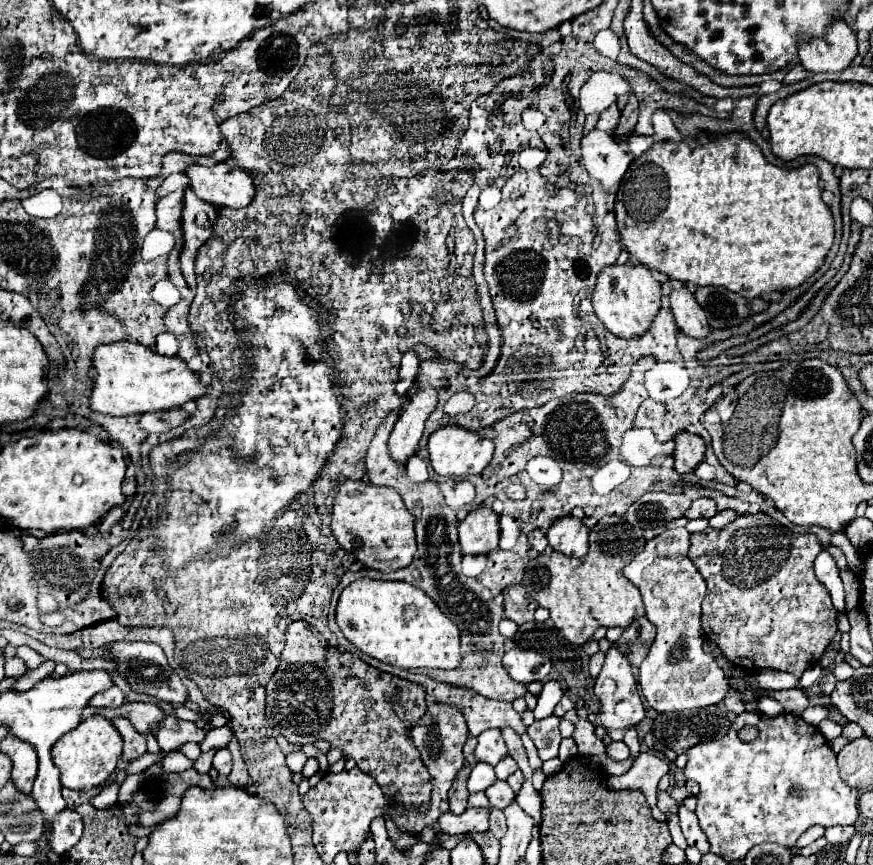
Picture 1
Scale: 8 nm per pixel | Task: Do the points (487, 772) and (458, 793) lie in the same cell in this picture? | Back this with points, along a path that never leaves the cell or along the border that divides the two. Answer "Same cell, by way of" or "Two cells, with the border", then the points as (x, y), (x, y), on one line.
Two cells, with the border (468, 780), (467, 786), (470, 793)

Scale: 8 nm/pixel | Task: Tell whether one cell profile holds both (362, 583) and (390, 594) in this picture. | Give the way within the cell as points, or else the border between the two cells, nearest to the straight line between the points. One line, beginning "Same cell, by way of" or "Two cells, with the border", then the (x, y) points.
Same cell, by way of (376, 588)

